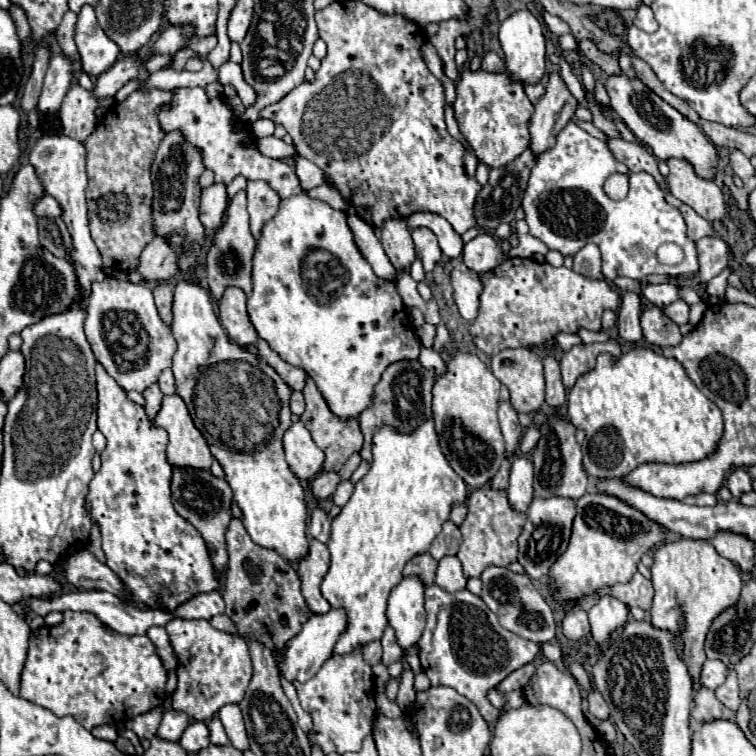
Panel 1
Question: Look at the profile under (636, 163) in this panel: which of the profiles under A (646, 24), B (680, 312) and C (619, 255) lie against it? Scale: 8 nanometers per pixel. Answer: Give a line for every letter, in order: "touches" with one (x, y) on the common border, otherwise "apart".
A: apart
B: apart
C: touches (630, 169)

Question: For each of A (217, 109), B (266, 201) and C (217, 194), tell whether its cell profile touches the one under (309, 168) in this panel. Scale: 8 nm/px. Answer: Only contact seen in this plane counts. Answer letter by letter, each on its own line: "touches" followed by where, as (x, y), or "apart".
A: touches (297, 178)
B: apart
C: apart

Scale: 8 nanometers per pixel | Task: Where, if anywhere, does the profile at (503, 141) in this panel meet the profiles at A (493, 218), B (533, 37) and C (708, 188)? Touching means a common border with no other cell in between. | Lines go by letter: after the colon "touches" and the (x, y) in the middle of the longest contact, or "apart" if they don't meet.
A: touches (512, 159)
B: touches (514, 79)
C: apart

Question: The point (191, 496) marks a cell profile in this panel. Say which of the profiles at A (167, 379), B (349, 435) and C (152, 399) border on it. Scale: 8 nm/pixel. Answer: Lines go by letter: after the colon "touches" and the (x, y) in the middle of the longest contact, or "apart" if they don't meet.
A: apart
B: apart
C: apart

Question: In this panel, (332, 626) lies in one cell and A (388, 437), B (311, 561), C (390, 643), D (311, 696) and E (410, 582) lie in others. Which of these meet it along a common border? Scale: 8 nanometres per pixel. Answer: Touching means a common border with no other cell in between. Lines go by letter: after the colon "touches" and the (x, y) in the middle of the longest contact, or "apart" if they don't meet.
A: touches (345, 628)
B: touches (321, 613)
C: apart
D: touches (314, 675)
E: apart

